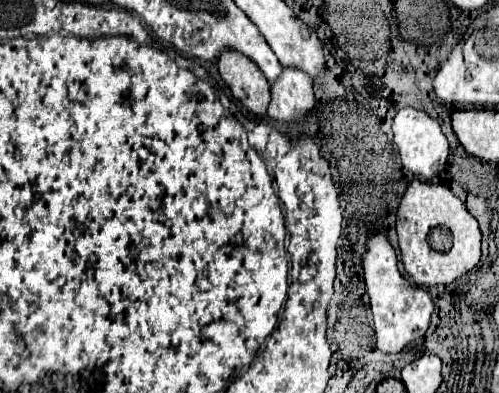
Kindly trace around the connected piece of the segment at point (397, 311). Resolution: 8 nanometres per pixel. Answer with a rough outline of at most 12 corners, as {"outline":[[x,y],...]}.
{"outline":[[387,233],[361,257],[377,349],[399,353],[433,313],[397,269]]}

